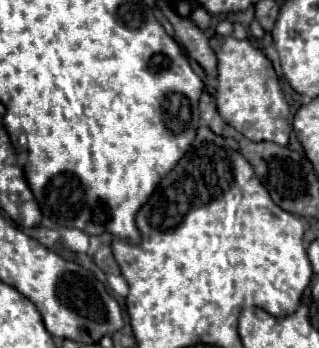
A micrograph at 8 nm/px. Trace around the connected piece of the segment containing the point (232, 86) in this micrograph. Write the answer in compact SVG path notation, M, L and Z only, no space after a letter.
M214 35L210 47L218 57L218 95L216 109L222 119L250 141L272 141L282 147L290 137L290 107L278 83L278 75L270 59L250 41Z

